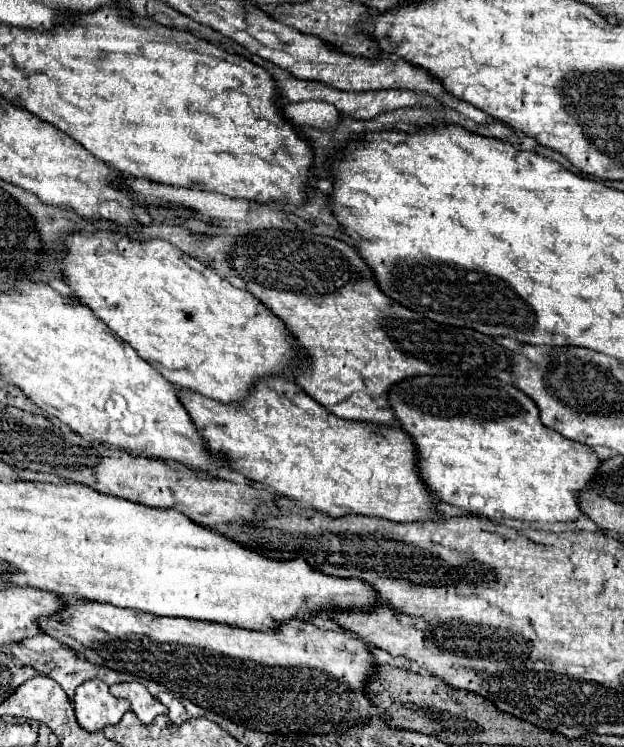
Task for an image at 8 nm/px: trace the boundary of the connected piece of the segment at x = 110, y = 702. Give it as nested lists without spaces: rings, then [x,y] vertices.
[[[90,679],[76,689],[74,711],[82,729],[100,731],[108,725],[116,725],[122,715],[130,711],[130,705],[124,699],[112,697],[104,681]]]

